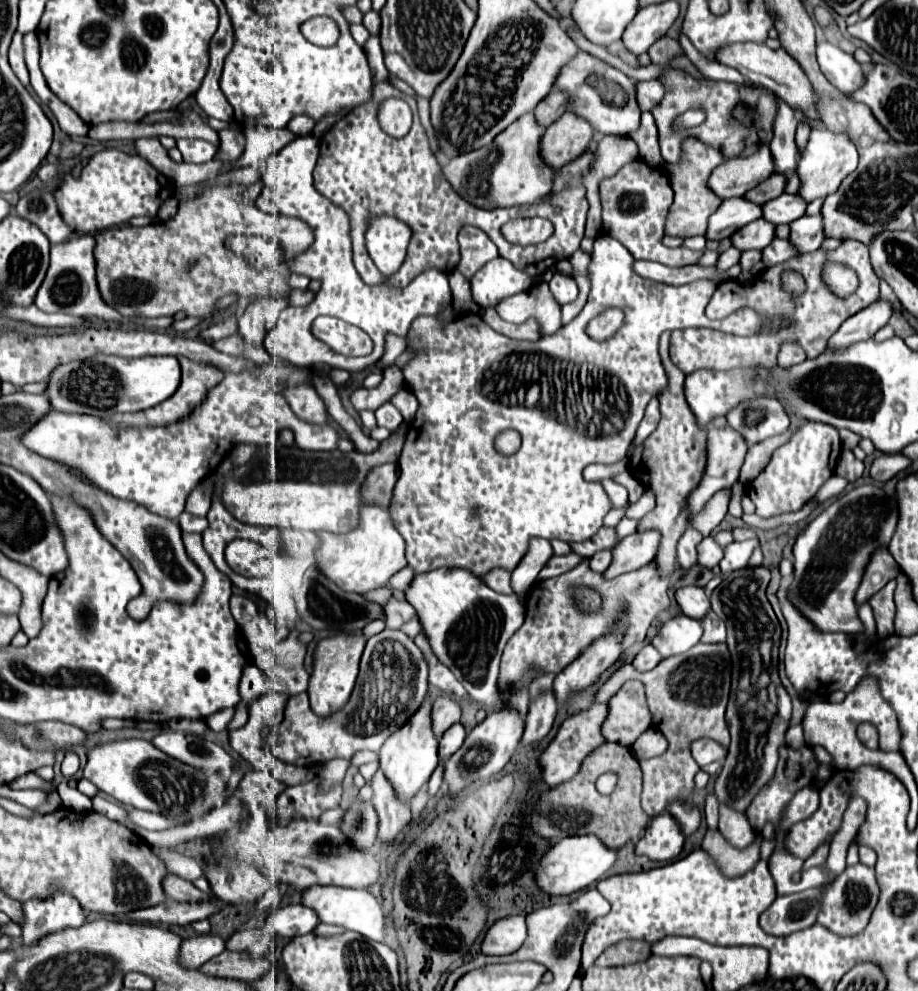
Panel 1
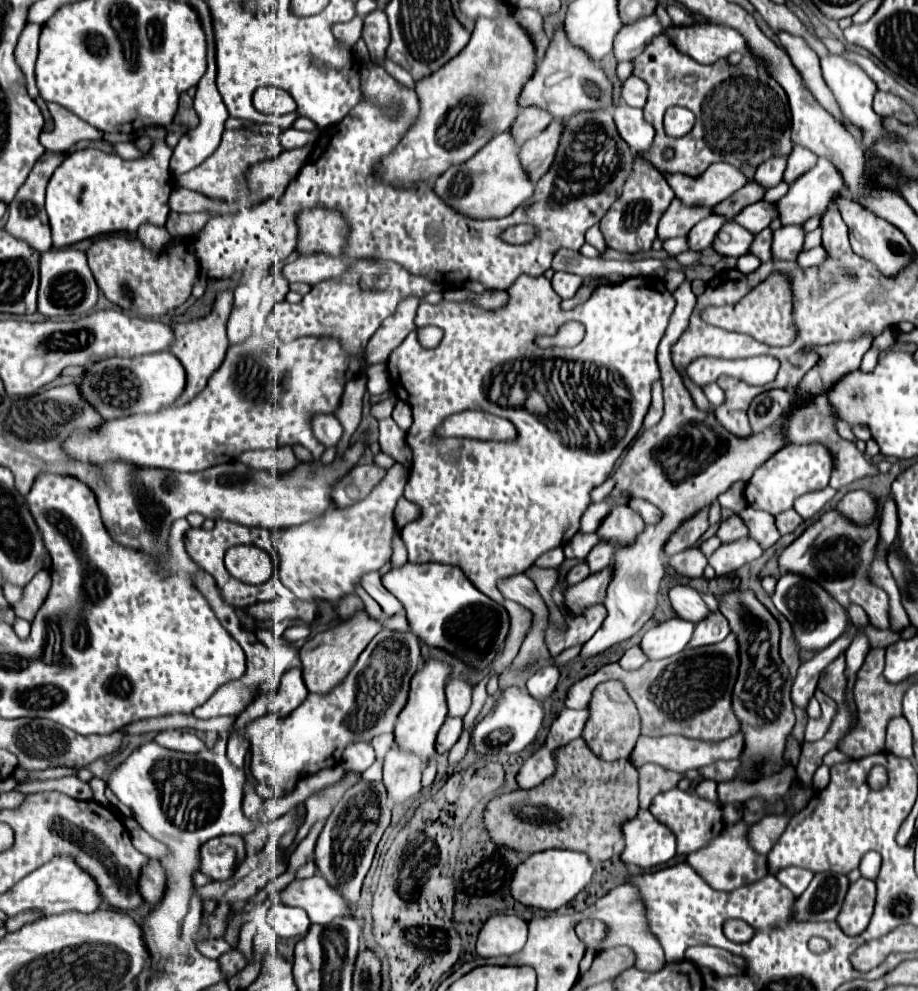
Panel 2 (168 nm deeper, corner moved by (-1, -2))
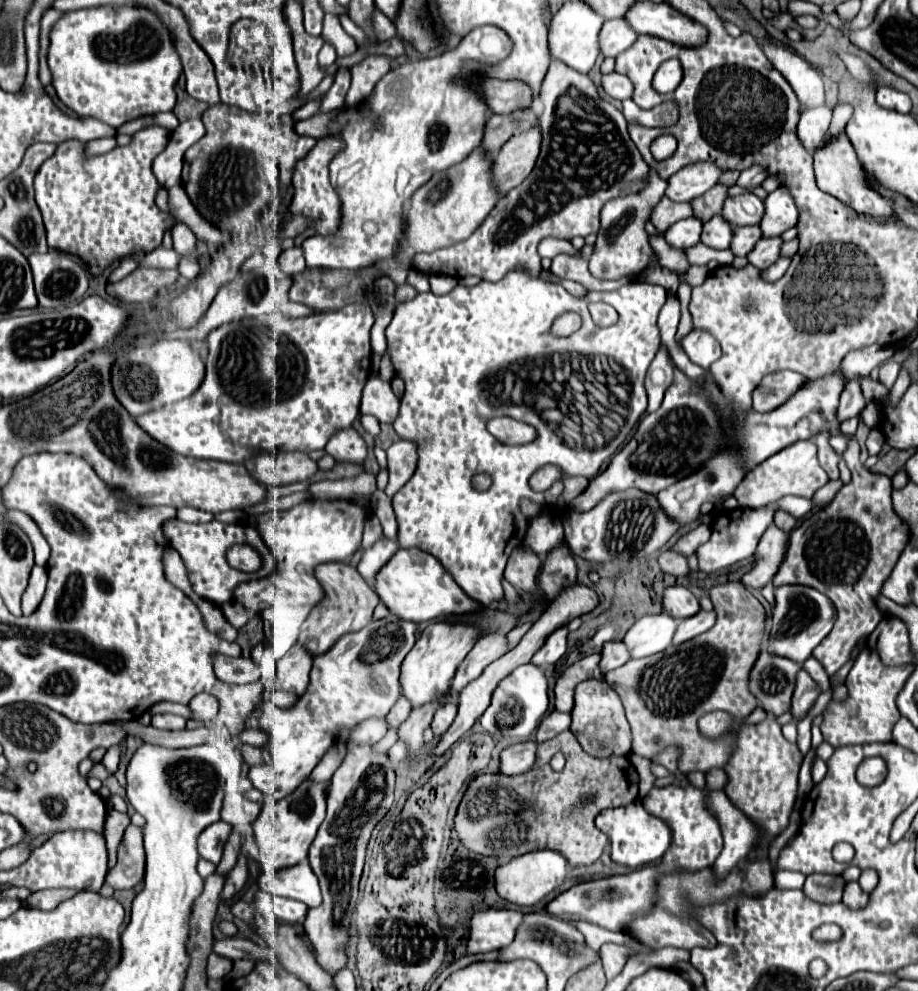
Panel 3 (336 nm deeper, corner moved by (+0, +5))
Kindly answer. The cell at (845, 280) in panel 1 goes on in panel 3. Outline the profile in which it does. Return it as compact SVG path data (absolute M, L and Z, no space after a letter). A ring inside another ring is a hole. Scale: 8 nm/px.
M781 257L777 263L773 263L769 269L763 271L763 279L765 281L777 281L777 279L781 279L781 275L787 271L789 265L791 265L791 259L789 257Z

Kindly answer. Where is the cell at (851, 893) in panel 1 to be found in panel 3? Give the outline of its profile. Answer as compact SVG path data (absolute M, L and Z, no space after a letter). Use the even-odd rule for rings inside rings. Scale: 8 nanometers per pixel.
M849 881L845 885L845 893L843 893L843 903L849 909L863 909L869 903L869 893L865 893L857 881Z

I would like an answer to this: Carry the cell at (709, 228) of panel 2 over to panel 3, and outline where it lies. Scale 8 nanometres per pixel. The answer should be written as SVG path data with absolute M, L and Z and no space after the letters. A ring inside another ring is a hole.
M689 217L689 219L683 219L683 221L673 223L673 225L667 229L665 239L667 239L667 243L671 243L673 247L689 249L689 247L693 247L693 245L699 243L699 239L701 239L701 229L703 229L701 219Z

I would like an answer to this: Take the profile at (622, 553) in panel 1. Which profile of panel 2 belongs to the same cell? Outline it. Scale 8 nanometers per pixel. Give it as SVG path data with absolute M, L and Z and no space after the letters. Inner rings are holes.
M606 568L598 574L590 574L586 580L582 580L576 586L568 586L564 590L564 608L572 616L578 616L582 610L594 604L602 604L610 576L612 576L612 568Z

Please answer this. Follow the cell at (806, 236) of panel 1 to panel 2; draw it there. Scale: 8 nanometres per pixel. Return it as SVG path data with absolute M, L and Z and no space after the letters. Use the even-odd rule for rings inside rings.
M782 226L772 238L772 260L796 260L802 252L802 226Z

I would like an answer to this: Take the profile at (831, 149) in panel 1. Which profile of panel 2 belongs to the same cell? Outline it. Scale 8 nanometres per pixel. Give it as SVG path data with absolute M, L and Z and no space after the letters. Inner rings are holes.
M818 158L816 166L806 174L802 174L794 184L790 184L790 190L786 192L786 196L782 196L776 202L778 218L782 226L802 226L806 220L814 216L822 216L822 212L826 212L826 208L834 204L832 200L836 196L848 196L846 186L842 184L842 176L838 176L838 170L834 168L834 164L830 164L830 160Z

